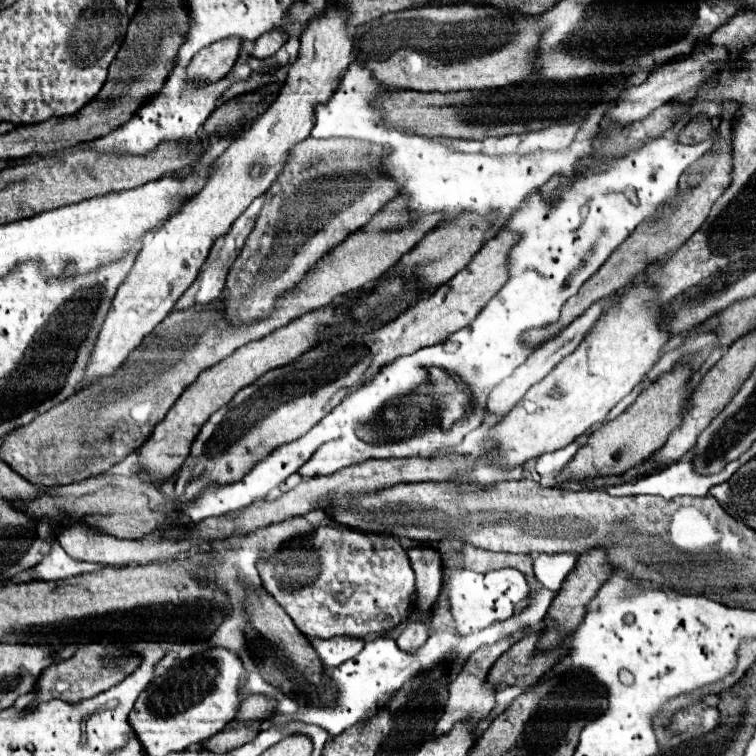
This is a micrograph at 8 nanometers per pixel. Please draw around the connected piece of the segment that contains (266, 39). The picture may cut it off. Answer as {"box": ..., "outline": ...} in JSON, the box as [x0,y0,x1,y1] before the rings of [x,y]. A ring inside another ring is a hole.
{"box":[251,30,287,60],"outline":[[[271,30],[271,32],[263,34],[261,38],[257,38],[257,42],[255,42],[255,50],[253,50],[251,56],[259,58],[259,60],[271,58],[271,56],[283,46],[285,40],[287,40],[287,36],[283,36],[283,34],[279,34],[279,32]]]}

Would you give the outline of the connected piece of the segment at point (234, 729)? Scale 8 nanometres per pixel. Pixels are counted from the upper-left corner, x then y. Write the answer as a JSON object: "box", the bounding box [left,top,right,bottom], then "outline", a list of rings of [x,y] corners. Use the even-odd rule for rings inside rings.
{"box":[205,720,263,752],"outline":[[[233,720],[227,728],[223,728],[223,732],[217,732],[213,740],[205,742],[205,748],[211,752],[229,752],[259,734],[259,730],[247,730],[247,724],[259,726],[261,722],[263,720]]]}

